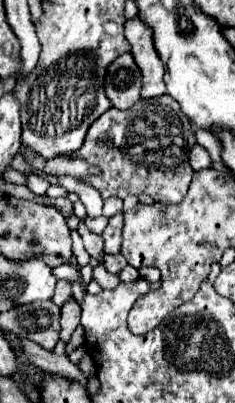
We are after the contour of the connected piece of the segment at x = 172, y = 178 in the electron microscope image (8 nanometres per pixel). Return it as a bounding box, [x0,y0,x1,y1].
[66,94,196,204]

